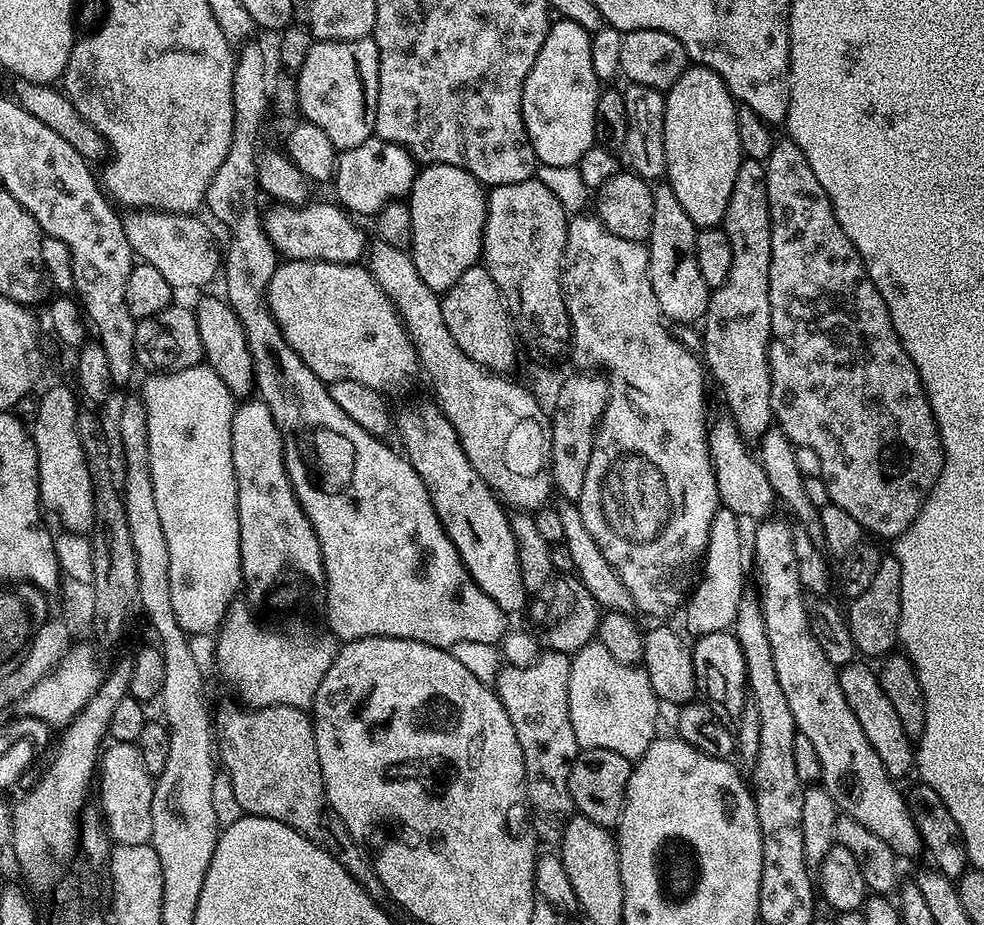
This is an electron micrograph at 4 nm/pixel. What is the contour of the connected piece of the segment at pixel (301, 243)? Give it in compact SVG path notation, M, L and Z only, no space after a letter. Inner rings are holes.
M273 203L272 209L263 213L263 225L265 234L276 247L281 257L288 260L322 260L326 264L354 264L365 255L366 239L364 232L355 224L353 217L339 203L332 204L281 204Z

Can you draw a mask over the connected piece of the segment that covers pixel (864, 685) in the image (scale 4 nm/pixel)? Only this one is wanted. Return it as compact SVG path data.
M851 662L845 664L839 669L840 685L842 686L842 694L846 698L846 706L850 706L850 710L854 710L854 718L858 718L858 726L862 726L862 734L866 734L866 738L870 738L870 746L874 746L874 754L878 754L878 758L882 758L882 766L886 766L889 776L893 778L901 778L914 768L914 740L906 734L906 730L902 730L902 721L898 719L898 713L895 712L894 706L890 702L890 698L886 698L886 690L882 690L880 685L880 677L875 667L871 668L871 663Z

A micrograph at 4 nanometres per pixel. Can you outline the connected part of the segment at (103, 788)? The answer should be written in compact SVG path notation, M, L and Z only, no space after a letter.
M109 743L98 761L100 804L98 811L116 844L146 844L152 839L152 789L154 777L146 770L135 744Z

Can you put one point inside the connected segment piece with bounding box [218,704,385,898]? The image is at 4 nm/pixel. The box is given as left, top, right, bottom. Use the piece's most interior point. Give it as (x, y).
(270, 754)

